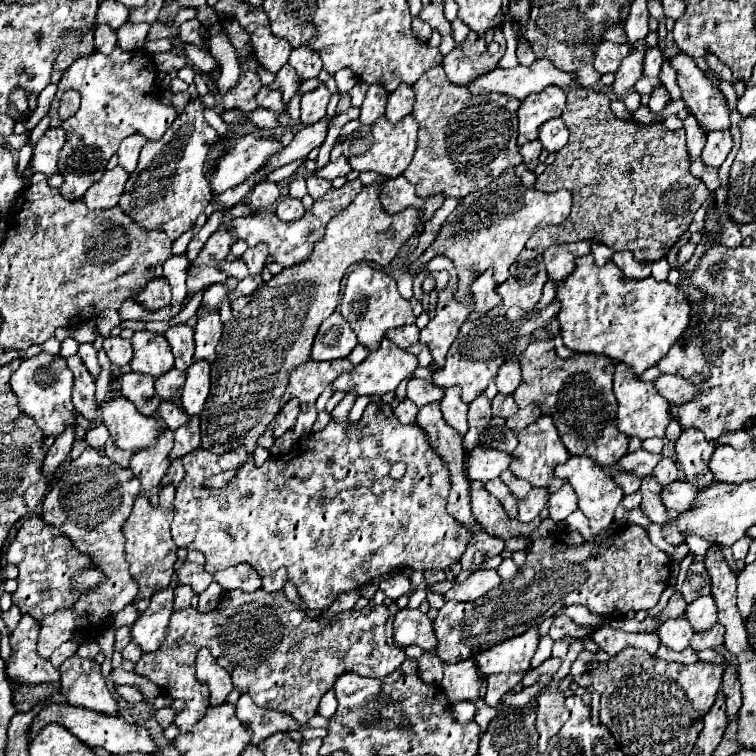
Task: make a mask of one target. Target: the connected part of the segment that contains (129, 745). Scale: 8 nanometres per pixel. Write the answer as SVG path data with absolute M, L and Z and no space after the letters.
M46 704L40 710L40 714L34 718L34 722L30 724L30 730L28 730L30 740L48 724L62 724L66 730L70 730L86 746L104 748L110 754L126 754L126 752L148 752L150 754L150 752L156 752L156 744L152 742L146 728L128 724L124 718L112 718L112 716L102 714L102 712L76 708L76 706L68 706L68 704Z

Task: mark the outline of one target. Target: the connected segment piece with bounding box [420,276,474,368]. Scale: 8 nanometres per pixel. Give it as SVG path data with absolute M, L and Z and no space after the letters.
M452 276L448 280L448 286L438 292L438 302L436 302L436 316L430 318L428 326L420 330L420 342L428 344L432 352L432 366L442 368L444 356L450 348L450 344L456 340L460 326L464 324L466 316L474 310L472 304L462 304L454 298L452 288Z

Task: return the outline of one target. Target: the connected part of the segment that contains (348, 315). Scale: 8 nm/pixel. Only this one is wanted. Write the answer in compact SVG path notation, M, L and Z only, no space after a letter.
M356 264L348 274L340 302L340 314L356 332L358 342L364 344L368 350L376 350L380 346L380 340L384 338L388 328L416 322L416 316L412 314L412 304L398 294L396 280L368 264Z

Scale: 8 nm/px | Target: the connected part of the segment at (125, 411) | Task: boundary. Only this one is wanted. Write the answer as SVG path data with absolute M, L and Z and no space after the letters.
M114 398L102 406L102 422L120 450L152 450L162 432L156 416L142 416L126 398Z

